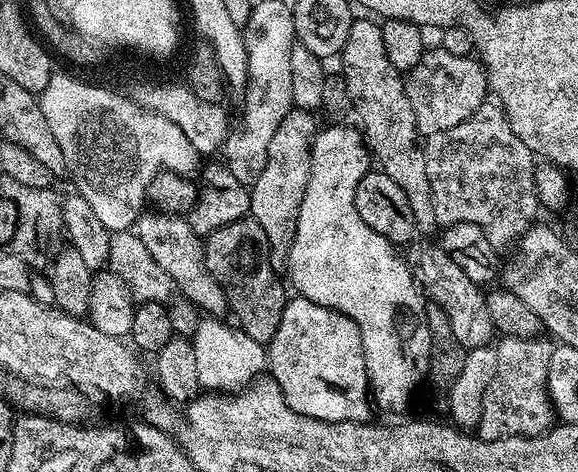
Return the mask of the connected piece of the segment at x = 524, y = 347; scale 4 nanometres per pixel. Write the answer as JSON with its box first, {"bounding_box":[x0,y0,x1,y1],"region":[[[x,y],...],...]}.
{"bounding_box":[482,334,556,432],"region":[[[538,334],[525,336],[524,338],[502,336],[497,341],[498,365],[496,366],[496,378],[492,382],[492,386],[488,386],[488,390],[484,394],[482,406],[483,409],[490,410],[490,407],[498,408],[502,404],[502,412],[504,415],[518,416],[518,420],[522,424],[528,423],[529,420],[538,420],[538,426],[536,426],[537,431],[548,432],[556,420],[553,402],[549,396],[548,384],[548,368],[555,345],[546,340],[541,340],[542,338]]]}

